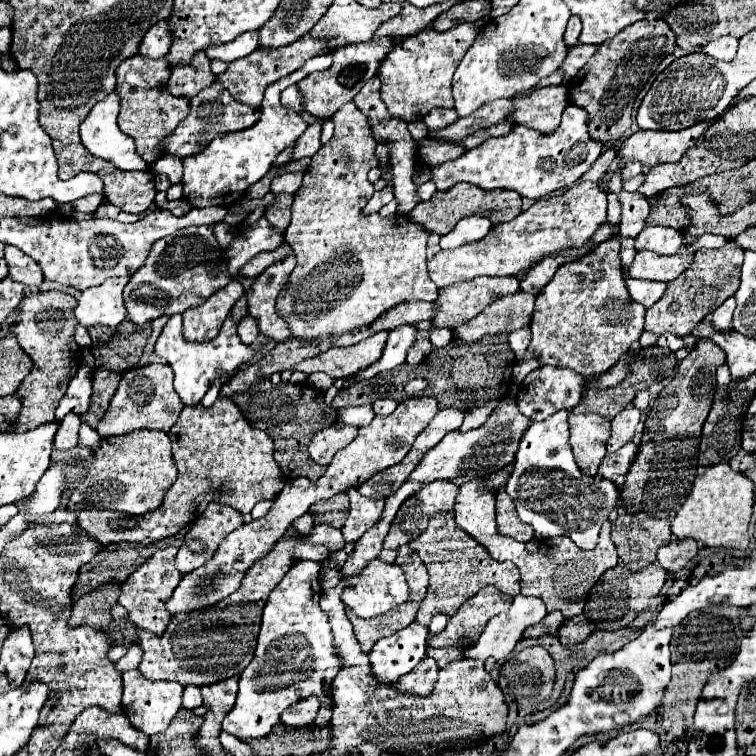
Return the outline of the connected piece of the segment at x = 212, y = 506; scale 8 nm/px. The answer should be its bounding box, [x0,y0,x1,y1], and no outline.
[176,502,244,574]

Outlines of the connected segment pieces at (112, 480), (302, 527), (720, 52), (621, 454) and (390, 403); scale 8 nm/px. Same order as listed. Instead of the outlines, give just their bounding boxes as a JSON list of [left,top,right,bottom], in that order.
[[68,430,176,514],[292,512,314,534],[702,36,738,60],[598,442,638,482],[373,398,396,416]]

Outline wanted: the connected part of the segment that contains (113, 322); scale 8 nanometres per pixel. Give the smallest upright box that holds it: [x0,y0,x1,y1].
[74,278,128,328]

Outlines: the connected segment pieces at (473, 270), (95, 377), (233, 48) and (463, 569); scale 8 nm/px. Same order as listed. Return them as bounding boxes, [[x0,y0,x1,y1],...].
[[428,180,606,288],[80,368,122,428],[210,30,258,64],[410,514,520,622]]

